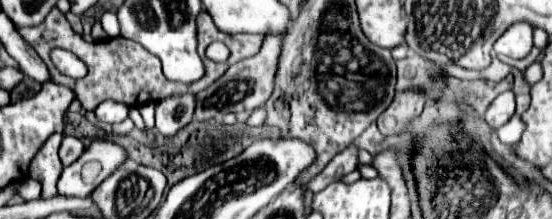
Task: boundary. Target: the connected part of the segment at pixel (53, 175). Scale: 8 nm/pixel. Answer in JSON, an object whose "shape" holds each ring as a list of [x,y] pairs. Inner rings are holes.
{"shape":[[[53,134],[43,146],[41,150],[35,154],[35,158],[31,160],[29,166],[29,176],[37,182],[41,182],[43,190],[41,190],[41,198],[49,198],[49,196],[59,196],[57,192],[57,180],[61,176],[61,160],[57,156],[59,144],[61,144],[61,134]]]}

